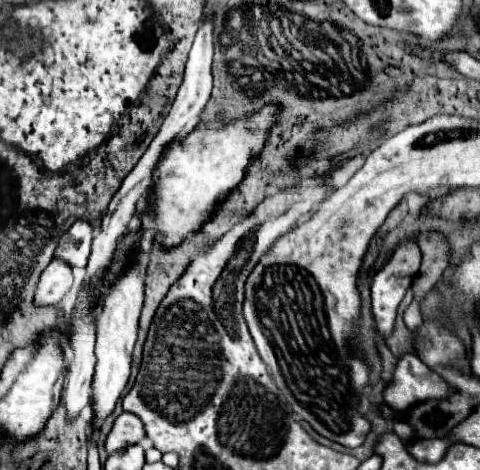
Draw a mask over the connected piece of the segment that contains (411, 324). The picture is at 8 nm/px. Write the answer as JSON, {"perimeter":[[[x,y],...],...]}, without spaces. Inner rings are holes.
{"perimeter":[[[413,300],[413,302],[409,304],[409,308],[405,310],[405,316],[403,316],[405,326],[407,326],[411,332],[415,332],[415,330],[423,324],[423,318],[421,318],[421,310],[419,310],[419,306],[421,306],[421,302]]]}

